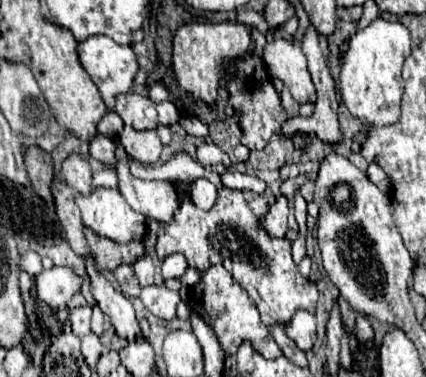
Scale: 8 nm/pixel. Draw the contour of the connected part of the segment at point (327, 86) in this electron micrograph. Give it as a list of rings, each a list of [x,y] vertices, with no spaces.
[[[310,25],[302,37],[302,51],[308,59],[308,71],[312,75],[312,81],[316,85],[316,93],[318,93],[318,99],[316,99],[316,109],[314,109],[314,115],[312,117],[292,117],[288,119],[282,127],[280,127],[280,139],[288,139],[292,137],[294,133],[312,133],[316,135],[320,141],[324,143],[338,143],[342,139],[342,131],[338,127],[338,99],[336,99],[336,89],[334,89],[334,79],[328,71],[328,65],[326,65],[326,59],[322,57],[322,51],[320,51],[320,45],[318,45],[318,33],[316,29]]]

